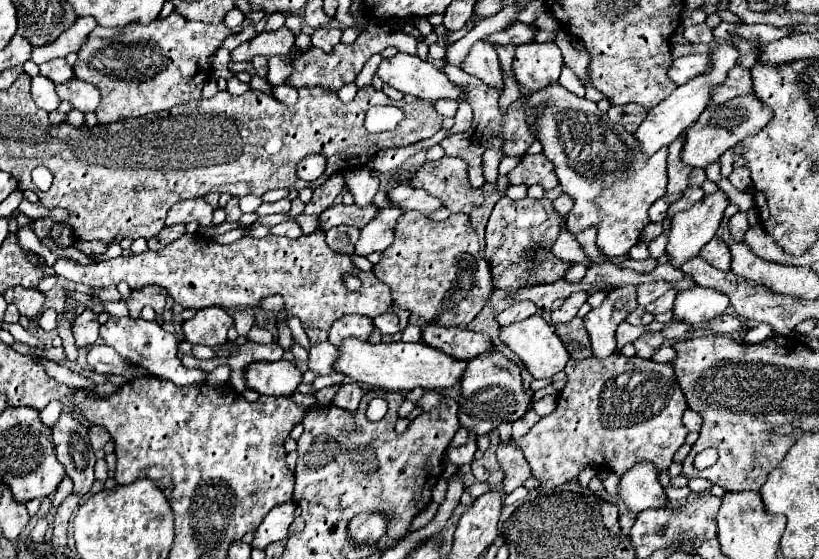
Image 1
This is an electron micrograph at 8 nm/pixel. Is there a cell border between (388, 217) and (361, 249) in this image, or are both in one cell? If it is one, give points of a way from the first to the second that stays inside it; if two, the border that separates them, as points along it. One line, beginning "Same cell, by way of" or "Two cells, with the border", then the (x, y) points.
Same cell, by way of (375, 232)

